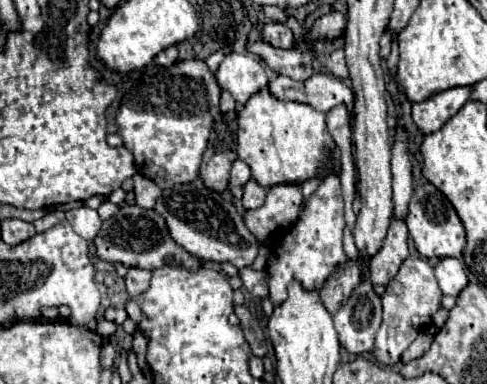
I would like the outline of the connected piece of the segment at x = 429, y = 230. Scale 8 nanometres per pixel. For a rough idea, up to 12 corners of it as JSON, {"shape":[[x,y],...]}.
{"shape":[[435,185],[415,189],[407,227],[421,257],[461,257],[465,227]]}

